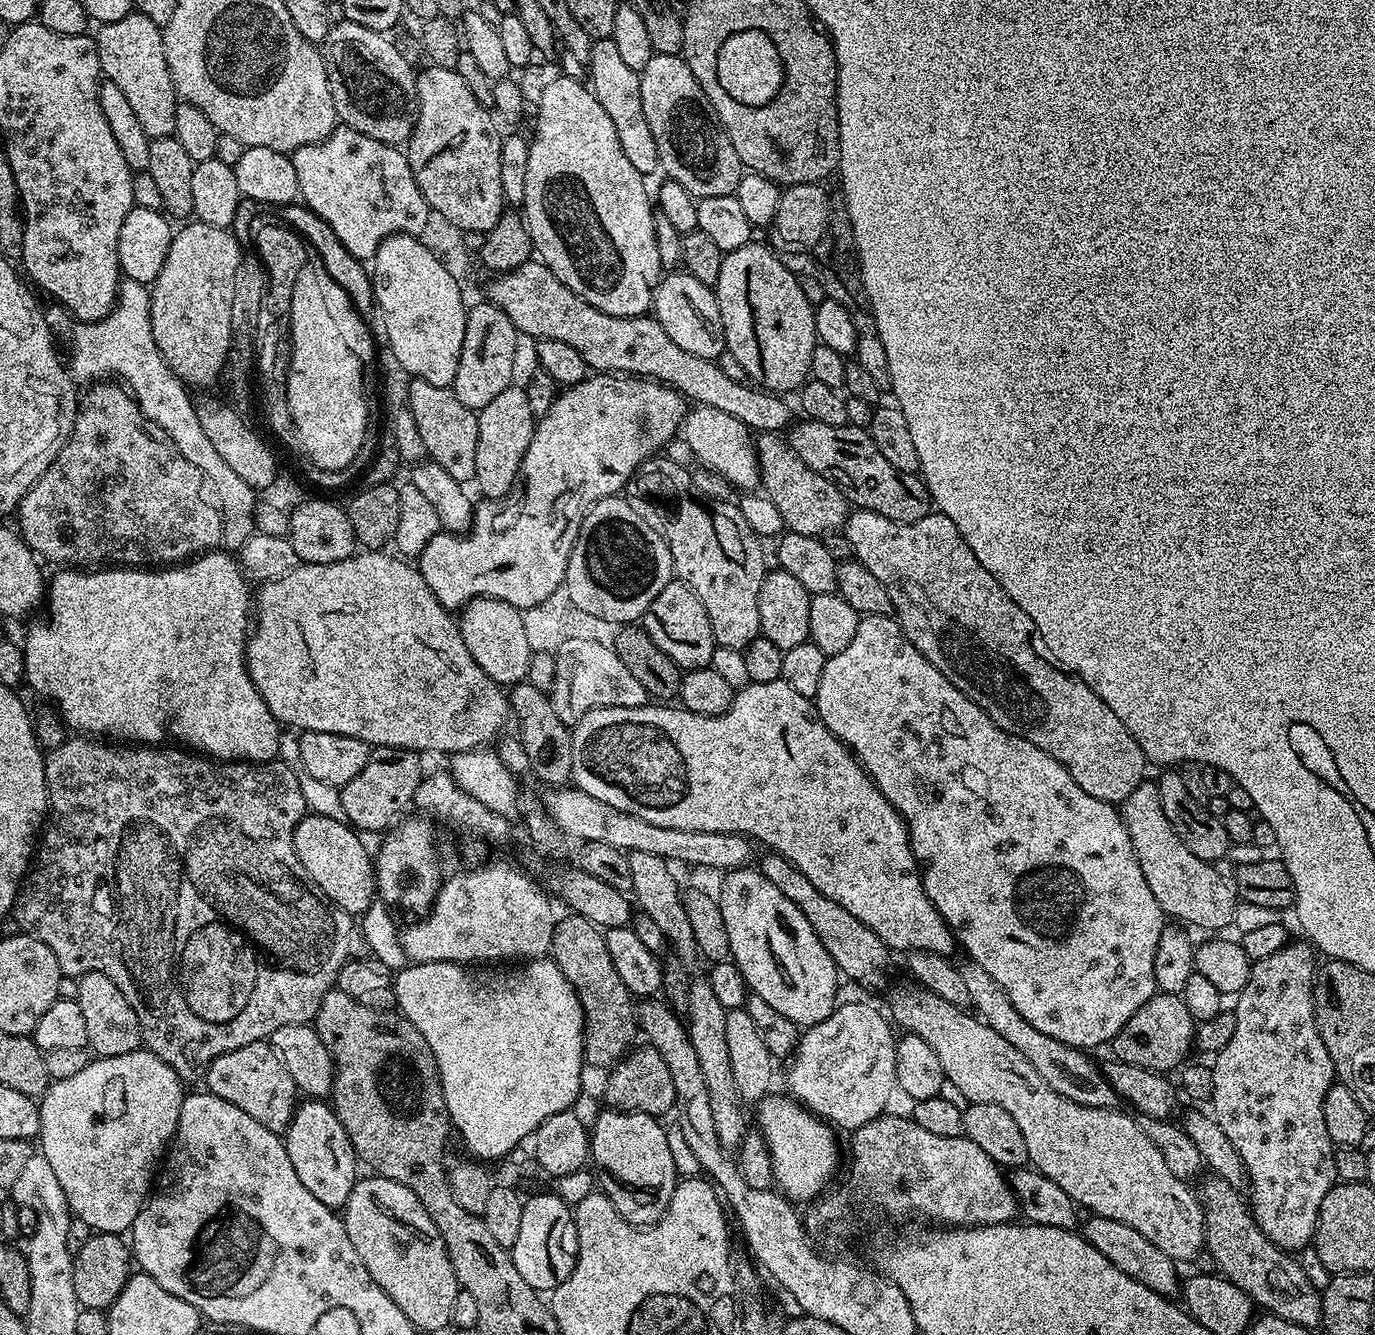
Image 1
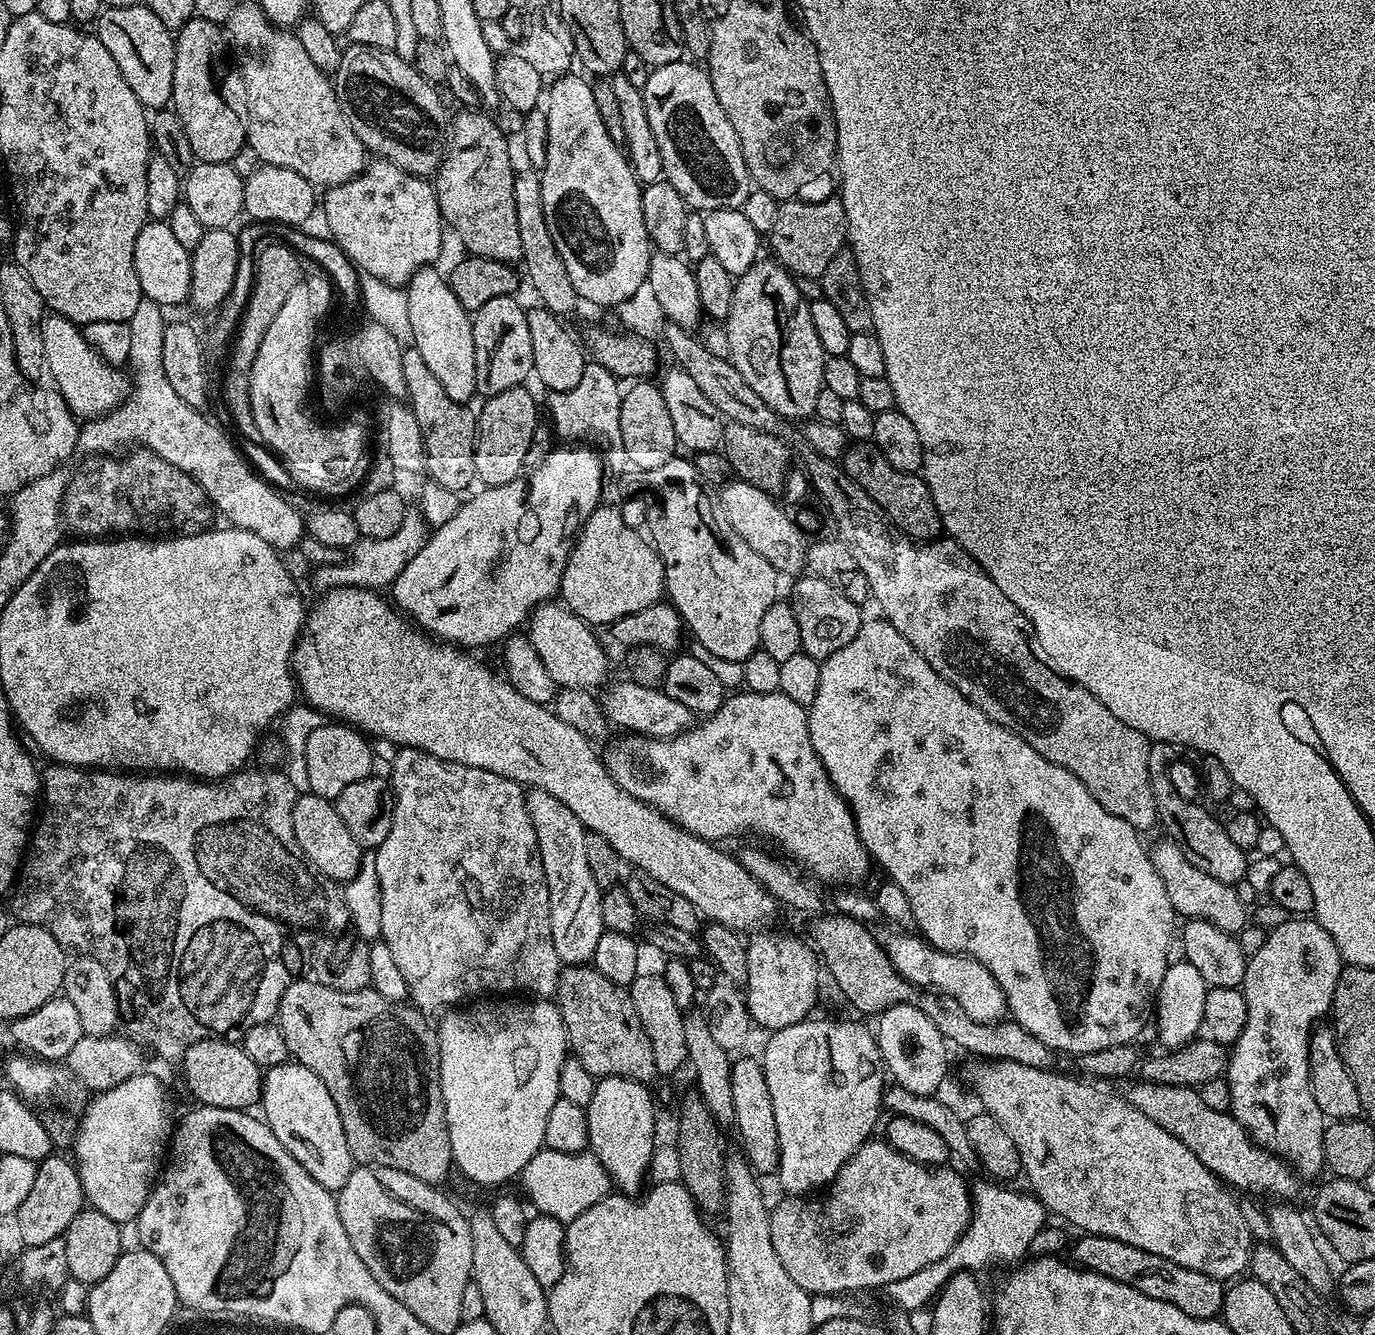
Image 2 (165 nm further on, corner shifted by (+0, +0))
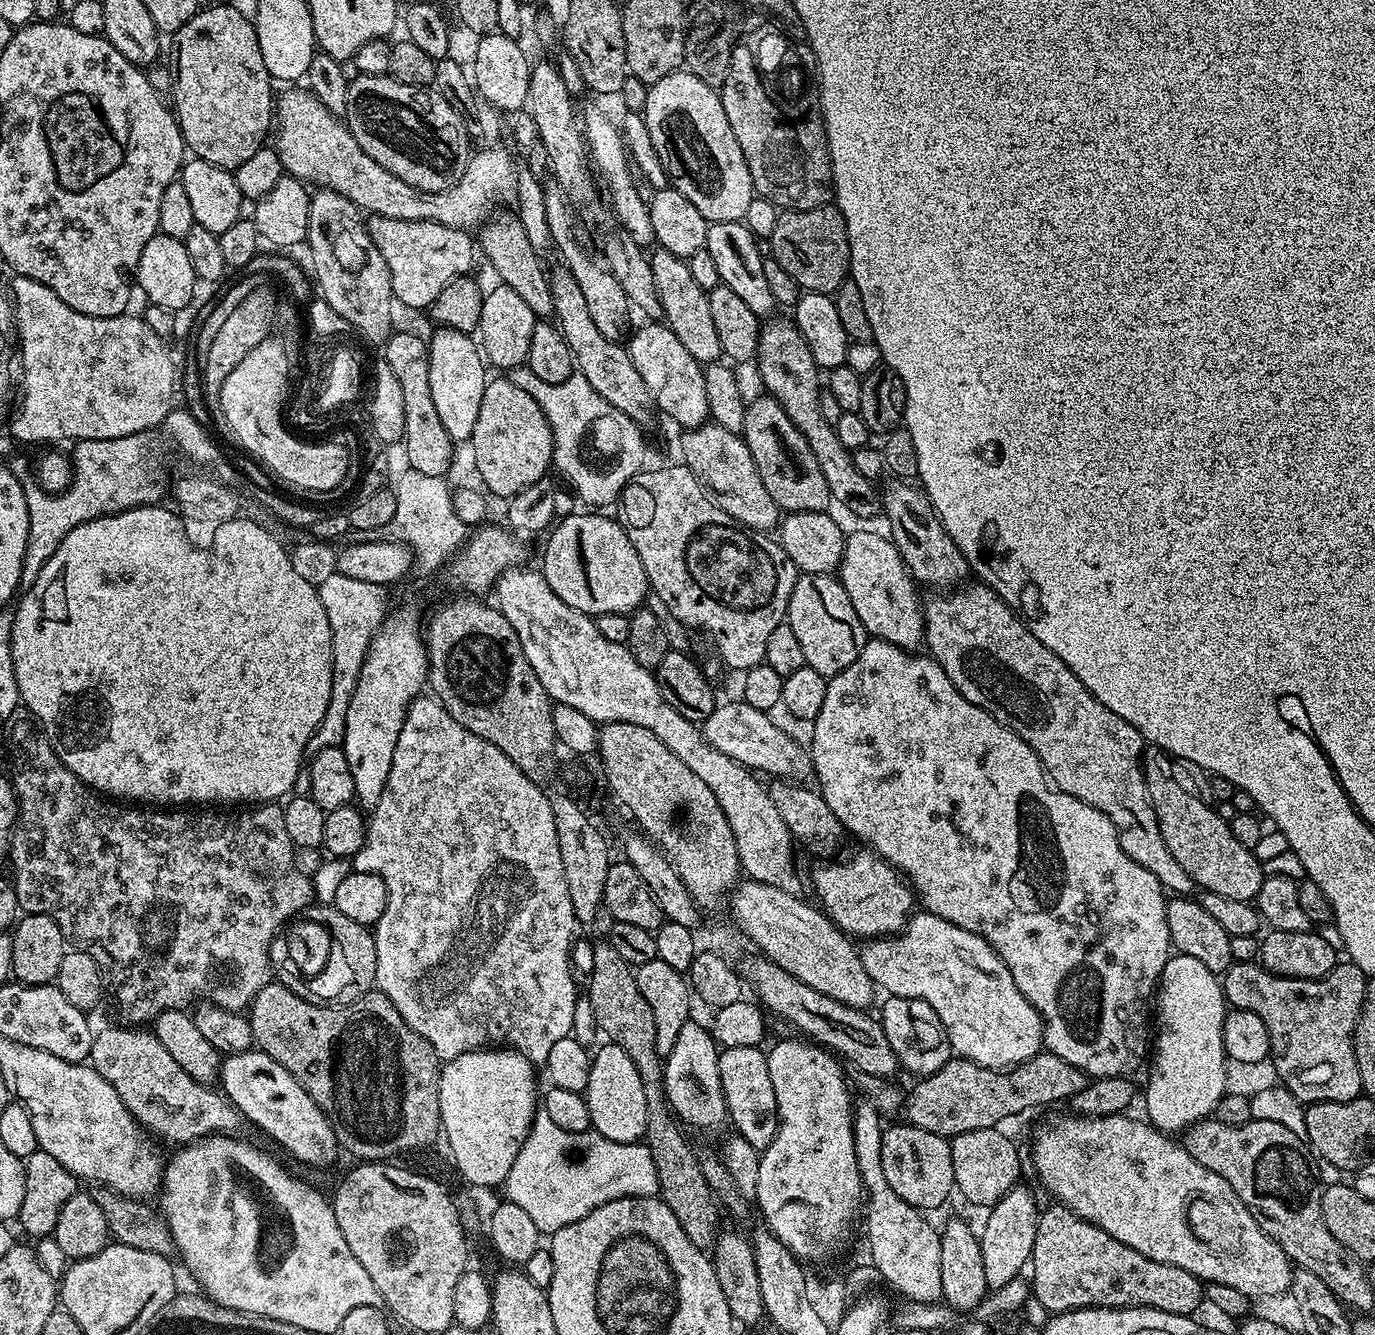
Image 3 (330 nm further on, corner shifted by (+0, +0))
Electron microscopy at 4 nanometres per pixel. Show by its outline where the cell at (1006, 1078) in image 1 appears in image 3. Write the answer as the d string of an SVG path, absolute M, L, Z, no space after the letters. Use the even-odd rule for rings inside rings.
M1128 1114L1114 1116L1067 1115L1062 1117L1057 1124L1046 1125L1037 1134L1036 1141L1032 1144L1032 1160L1036 1163L1036 1172L1040 1175L1041 1182L1044 1183L1042 1185L1043 1191L1049 1197L1065 1204L1081 1220L1089 1220L1094 1226L1106 1230L1106 1234L1110 1234L1110 1238L1118 1238L1118 1242L1130 1246L1130 1250L1138 1250L1138 1254L1146 1254L1146 1258L1154 1258L1154 1262L1166 1262L1170 1266L1178 1266L1197 1276L1201 1282L1230 1286L1234 1290L1246 1294L1249 1298L1276 1296L1279 1292L1287 1293L1291 1289L1294 1265L1288 1259L1288 1255L1278 1246L1278 1242L1271 1240L1258 1226L1258 1222L1252 1217L1250 1210L1242 1202L1242 1198L1238 1198L1238 1194L1234 1194L1234 1186L1230 1186L1230 1182L1226 1182L1226 1178L1214 1174L1214 1170L1206 1170L1206 1166L1202 1166L1202 1162L1194 1162L1194 1158L1190 1158L1190 1154L1184 1149L1183 1143L1176 1141L1175 1144L1172 1141L1175 1139L1171 1135L1160 1132L1143 1119L1140 1119L1141 1121L1131 1120Z

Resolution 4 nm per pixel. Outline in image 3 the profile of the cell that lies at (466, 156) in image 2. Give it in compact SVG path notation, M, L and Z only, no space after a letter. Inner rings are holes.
M516 214L504 216L501 220L492 218L479 229L478 248L484 251L486 259L492 263L492 268L497 272L499 283L510 286L510 290L515 290L526 301L526 306L534 310L537 318L548 318L554 313L554 294L550 294L548 289L549 273L544 272L540 265L541 253L530 246L530 238L526 238L526 230L522 230L522 222Z

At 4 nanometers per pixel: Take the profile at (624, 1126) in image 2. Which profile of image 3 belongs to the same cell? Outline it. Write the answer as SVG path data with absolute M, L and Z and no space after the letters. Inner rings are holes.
M611 1042L602 1044L591 1053L590 1082L582 1093L588 1103L592 1128L598 1134L610 1138L610 1142L635 1144L643 1141L648 1115L646 1090L642 1086L642 1078L638 1078L638 1066L634 1066L634 1062L620 1046Z

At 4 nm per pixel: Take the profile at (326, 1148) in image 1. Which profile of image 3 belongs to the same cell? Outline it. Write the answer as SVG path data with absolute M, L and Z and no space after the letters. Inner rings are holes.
M249 1050L225 1055L219 1068L218 1084L223 1095L247 1123L249 1120L250 1123L257 1124L274 1143L281 1144L294 1159L301 1160L304 1164L328 1164L335 1158L338 1137L332 1121L318 1106L318 1102L314 1102L314 1098L306 1094L298 1078L294 1078L294 1074L286 1070L286 1066L282 1066L265 1052Z

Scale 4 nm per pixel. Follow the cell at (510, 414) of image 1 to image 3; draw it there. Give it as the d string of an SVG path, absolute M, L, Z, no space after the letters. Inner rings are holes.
M507 378L489 379L485 383L470 447L476 455L476 468L484 479L483 487L493 497L510 498L518 494L541 479L545 475L544 467L553 463L552 432L546 414L530 394L514 386Z

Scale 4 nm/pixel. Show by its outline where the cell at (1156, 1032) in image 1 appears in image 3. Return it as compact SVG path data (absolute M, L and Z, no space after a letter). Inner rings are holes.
M1041 1050L1037 1056L1030 1058L1016 1068L993 1070L978 1067L976 1063L963 1058L950 1058L932 1076L919 1079L916 1086L907 1091L902 1109L905 1121L918 1126L919 1129L928 1130L932 1134L947 1136L949 1138L970 1130L995 1128L1010 1116L1030 1110L1036 1106L1064 1103L1072 1099L1074 1094L1081 1093L1089 1082L1084 1072L1066 1062L1066 1058L1058 1058L1058 1054Z

